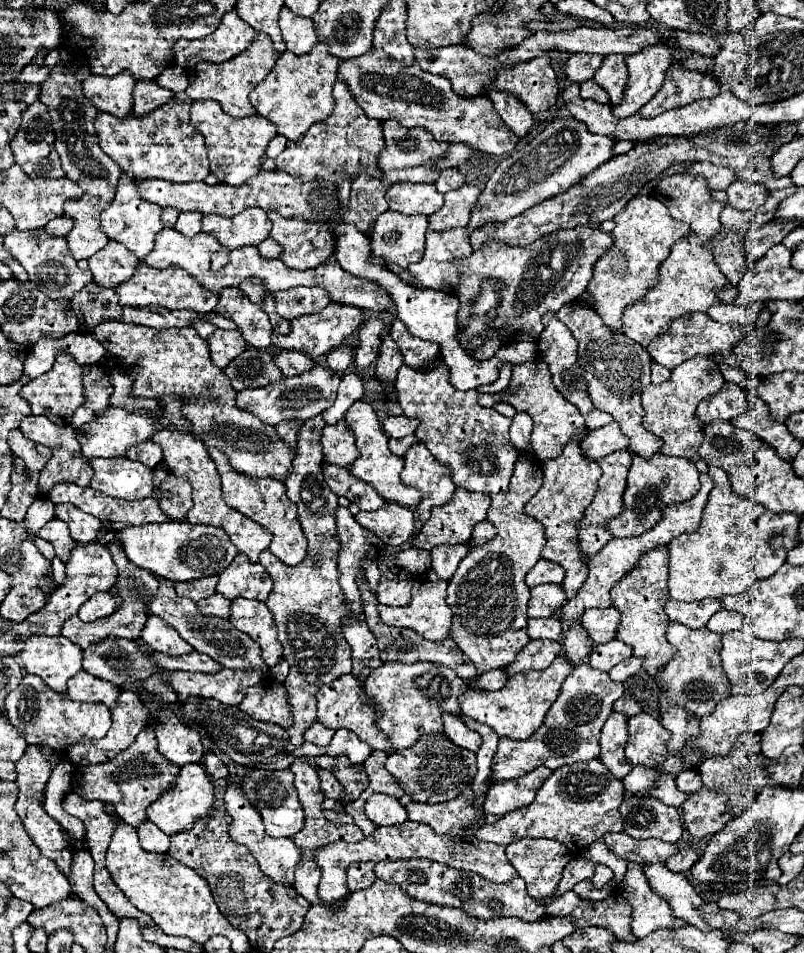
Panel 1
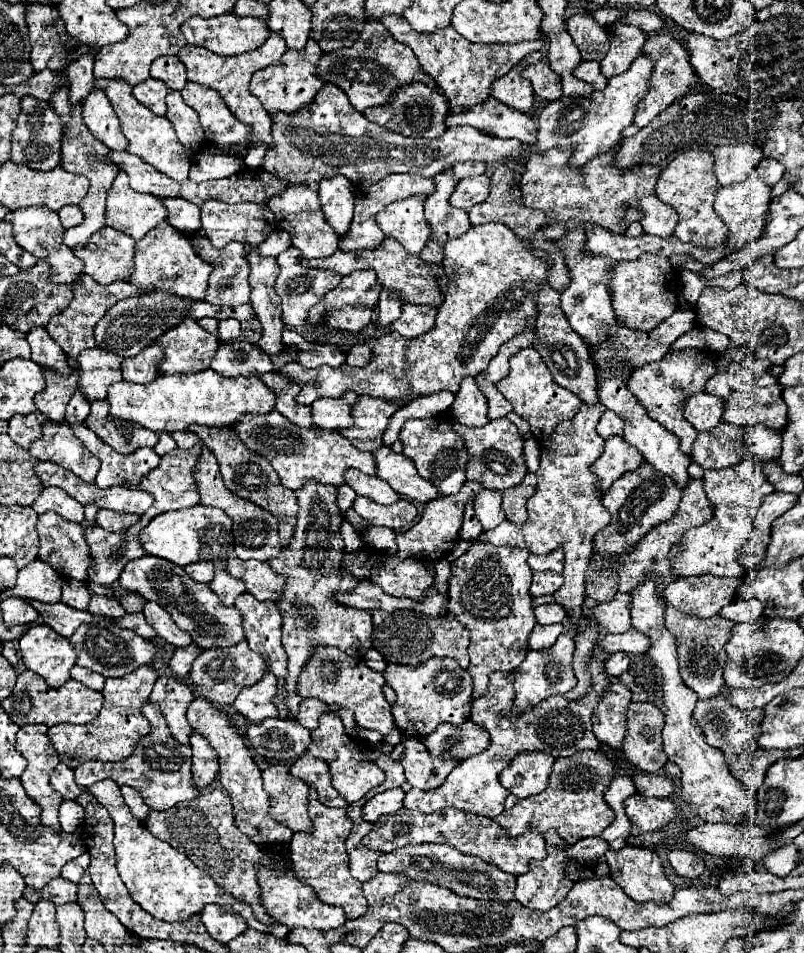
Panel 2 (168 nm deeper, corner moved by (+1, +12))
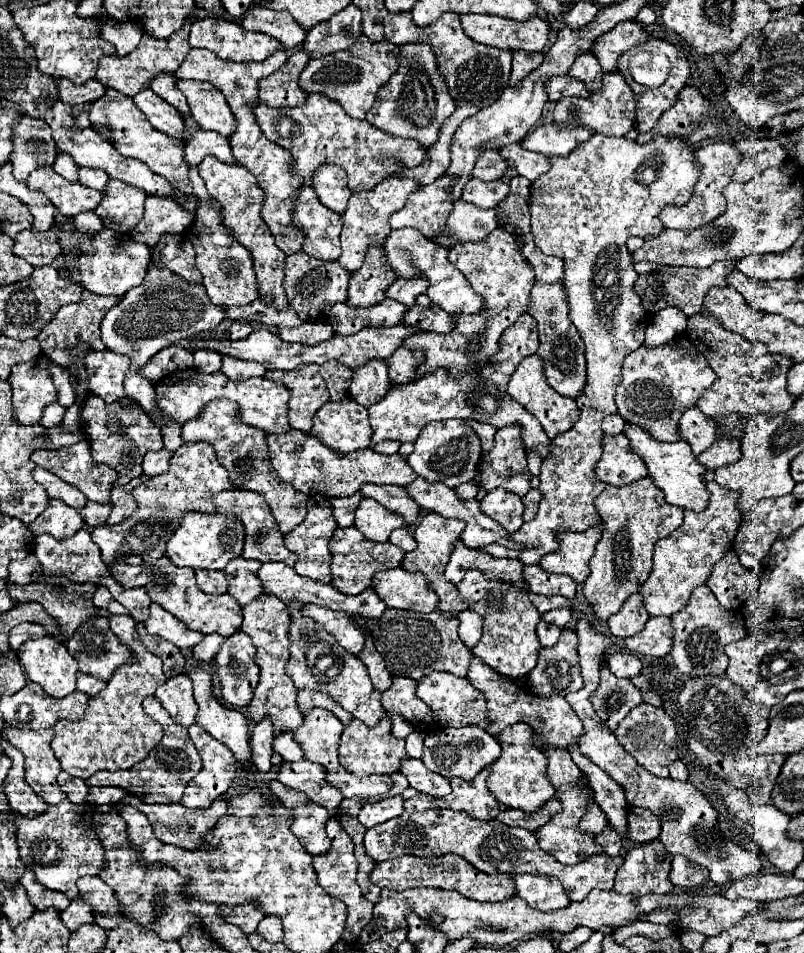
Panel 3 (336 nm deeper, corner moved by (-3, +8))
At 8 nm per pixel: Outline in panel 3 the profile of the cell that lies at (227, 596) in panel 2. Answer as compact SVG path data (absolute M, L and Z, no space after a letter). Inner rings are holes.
M238 557L238 559L232 559L224 569L226 581L228 581L228 595L232 595L242 607L254 601L262 593L260 581L256 579L258 567L260 563Z

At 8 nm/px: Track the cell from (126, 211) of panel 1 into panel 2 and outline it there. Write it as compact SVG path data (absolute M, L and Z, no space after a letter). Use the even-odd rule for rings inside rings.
M124 171L114 179L106 199L106 225L140 241L166 219L166 207L158 197L132 191Z

